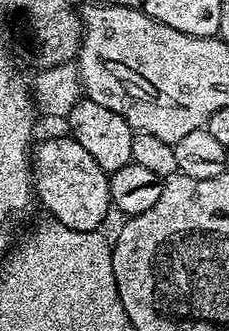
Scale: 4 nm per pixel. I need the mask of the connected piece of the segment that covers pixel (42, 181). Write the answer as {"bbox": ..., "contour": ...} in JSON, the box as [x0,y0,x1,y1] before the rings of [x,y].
{"bbox":[32,134,112,231],"contour":[[[69,134],[41,140],[37,141],[32,152],[32,175],[37,203],[42,203],[50,211],[47,213],[68,226],[68,230],[99,231],[106,215],[112,212],[108,173]]]}

